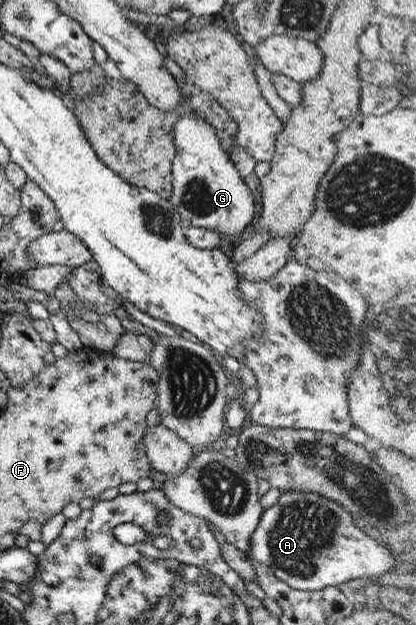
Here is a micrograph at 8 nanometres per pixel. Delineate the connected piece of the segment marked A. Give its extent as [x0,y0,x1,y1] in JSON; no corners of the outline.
[248,492,395,591]

